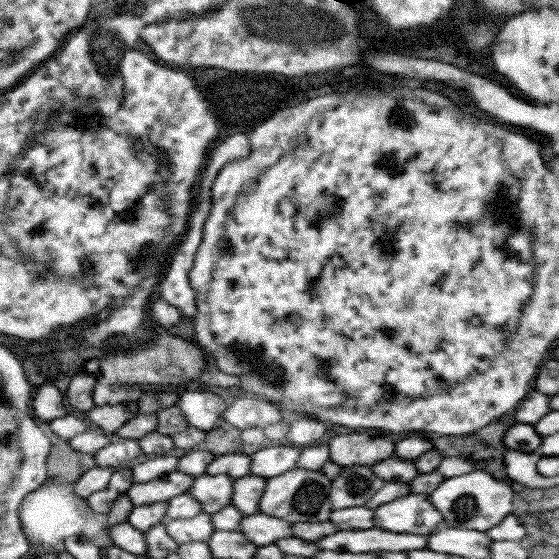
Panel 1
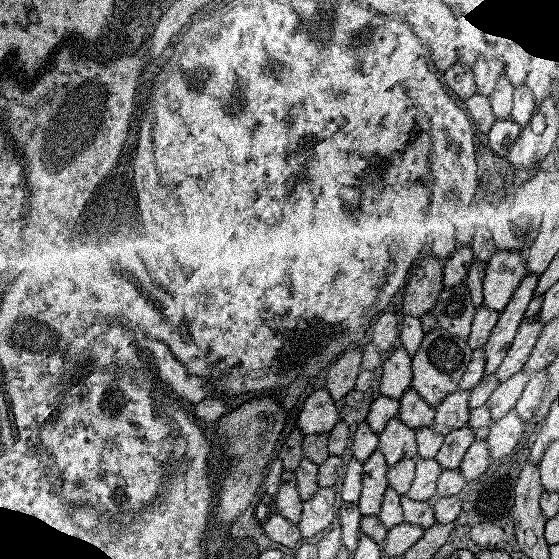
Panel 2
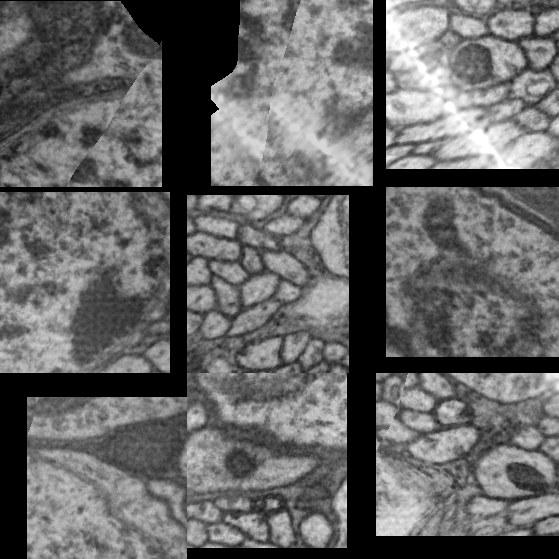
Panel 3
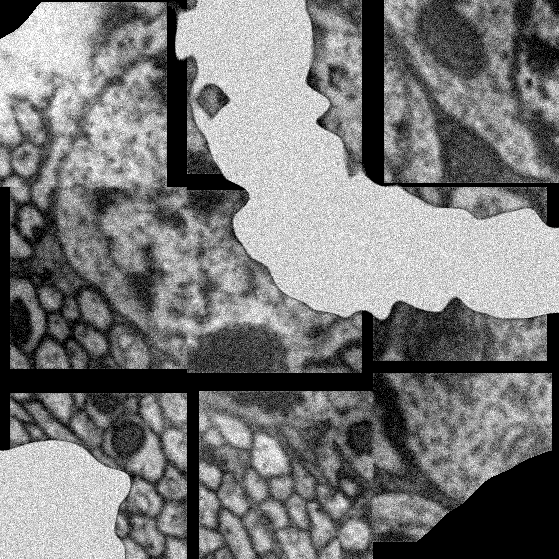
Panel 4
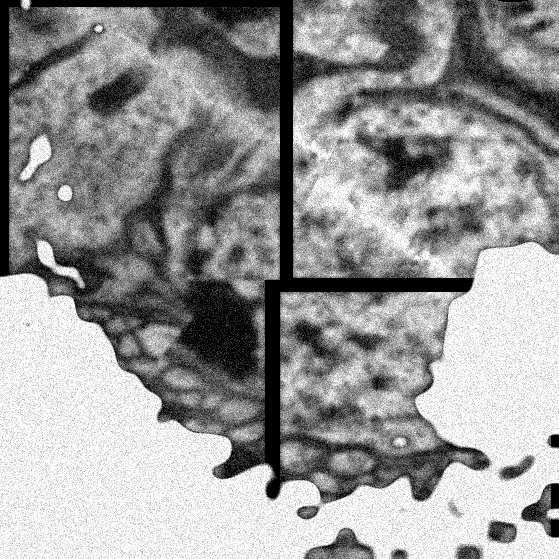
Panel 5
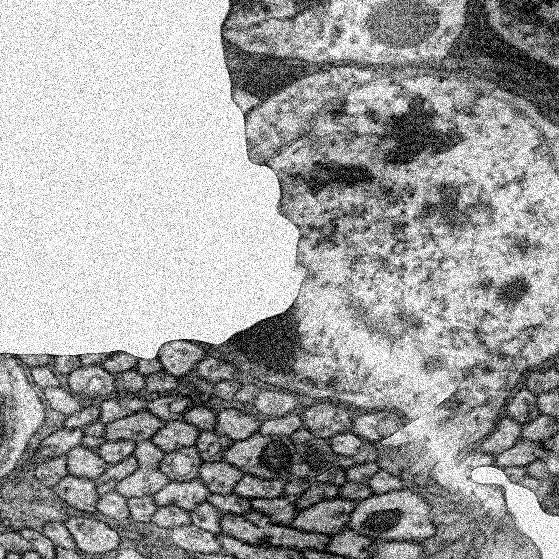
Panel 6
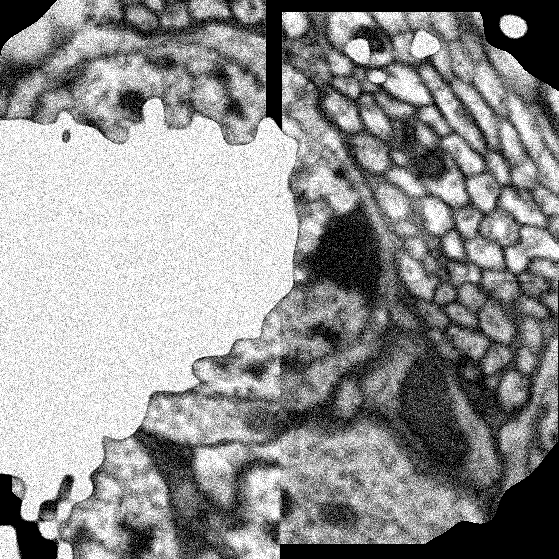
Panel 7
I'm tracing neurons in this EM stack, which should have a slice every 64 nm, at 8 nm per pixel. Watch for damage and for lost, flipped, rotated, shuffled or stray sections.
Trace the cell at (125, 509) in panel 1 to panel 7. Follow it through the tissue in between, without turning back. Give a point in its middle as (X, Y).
(537, 286)

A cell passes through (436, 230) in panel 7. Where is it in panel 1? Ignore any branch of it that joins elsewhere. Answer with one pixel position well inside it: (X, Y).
(270, 462)

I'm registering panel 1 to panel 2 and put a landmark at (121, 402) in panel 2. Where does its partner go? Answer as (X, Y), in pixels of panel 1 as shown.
(125, 223)

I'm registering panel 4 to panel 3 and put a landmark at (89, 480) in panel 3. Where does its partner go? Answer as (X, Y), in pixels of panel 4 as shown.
(409, 129)

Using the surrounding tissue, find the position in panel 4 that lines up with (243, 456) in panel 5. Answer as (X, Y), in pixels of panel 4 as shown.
(136, 432)

